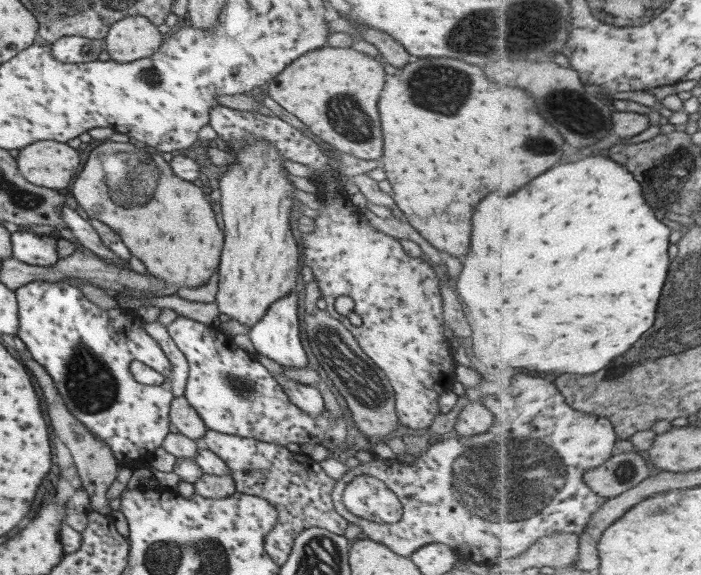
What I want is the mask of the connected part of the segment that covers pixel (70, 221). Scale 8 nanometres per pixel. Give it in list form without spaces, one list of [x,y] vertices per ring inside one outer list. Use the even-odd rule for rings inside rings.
[[[65,203],[60,206],[60,217],[66,224],[66,228],[73,233],[77,244],[88,248],[93,254],[100,256],[100,258],[109,258],[109,260],[117,262],[117,264],[126,264],[125,261],[113,255],[109,248],[101,242],[96,230],[87,221],[81,219]]]

